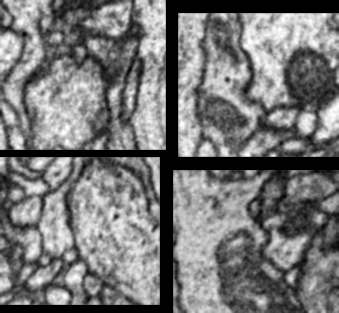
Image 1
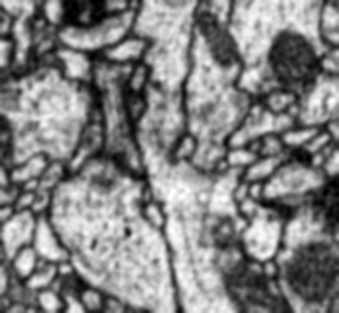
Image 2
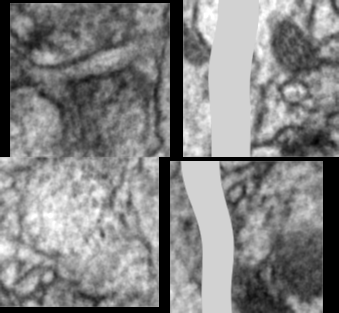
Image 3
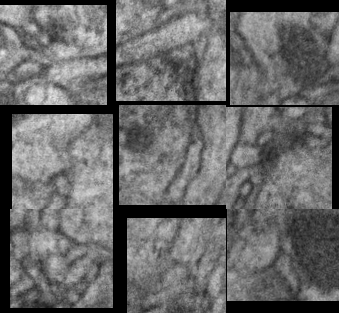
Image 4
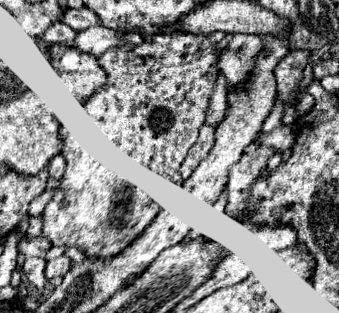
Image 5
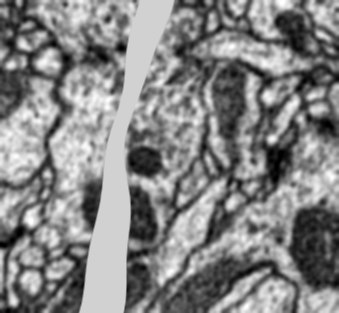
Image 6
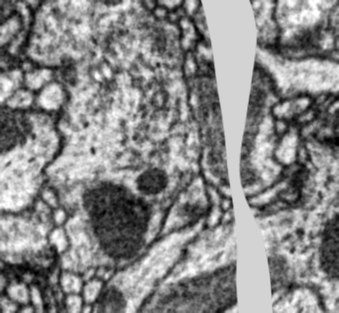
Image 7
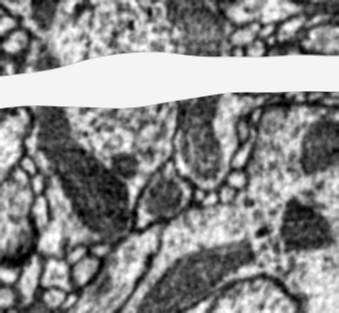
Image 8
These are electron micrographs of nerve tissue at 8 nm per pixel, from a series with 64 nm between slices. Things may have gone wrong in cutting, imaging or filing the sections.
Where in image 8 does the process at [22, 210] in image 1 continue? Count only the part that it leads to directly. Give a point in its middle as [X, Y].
[55, 273]

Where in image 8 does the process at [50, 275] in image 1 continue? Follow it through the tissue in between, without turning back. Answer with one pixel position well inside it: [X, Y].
[83, 274]

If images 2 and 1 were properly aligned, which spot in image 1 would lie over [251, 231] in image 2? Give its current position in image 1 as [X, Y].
[266, 242]

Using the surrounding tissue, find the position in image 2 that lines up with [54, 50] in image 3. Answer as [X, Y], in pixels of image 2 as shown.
[78, 34]

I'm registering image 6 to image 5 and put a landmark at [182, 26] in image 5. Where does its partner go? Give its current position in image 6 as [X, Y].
[167, 53]

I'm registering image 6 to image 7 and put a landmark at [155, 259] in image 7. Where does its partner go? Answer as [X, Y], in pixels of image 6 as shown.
[173, 240]

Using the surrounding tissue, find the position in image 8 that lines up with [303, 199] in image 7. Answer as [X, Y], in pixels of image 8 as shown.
[255, 183]

